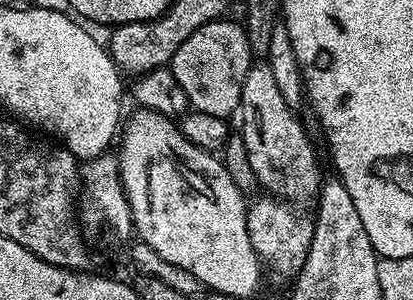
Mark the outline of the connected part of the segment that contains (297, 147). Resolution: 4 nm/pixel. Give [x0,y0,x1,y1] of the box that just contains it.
[240,62,324,205]

